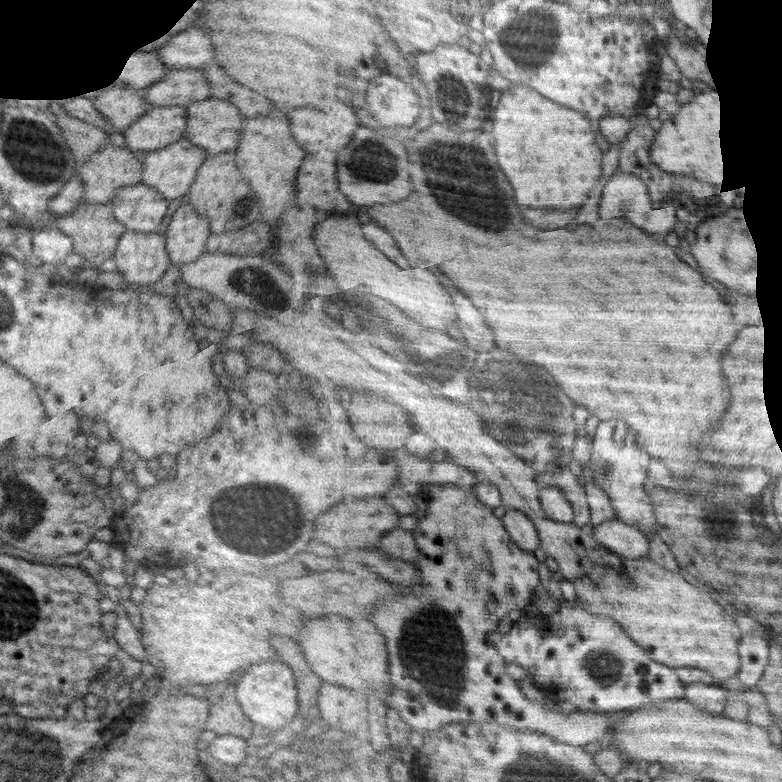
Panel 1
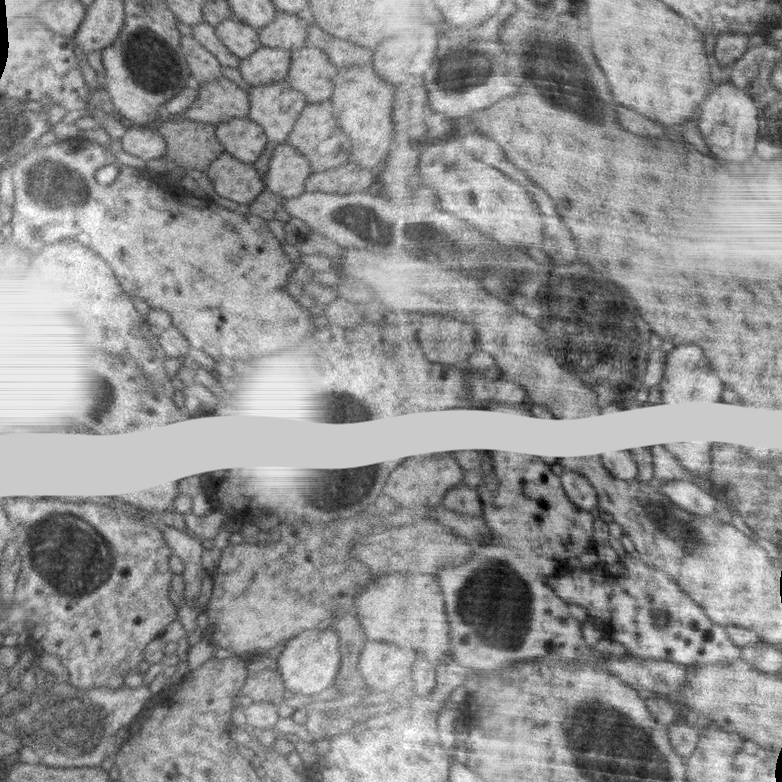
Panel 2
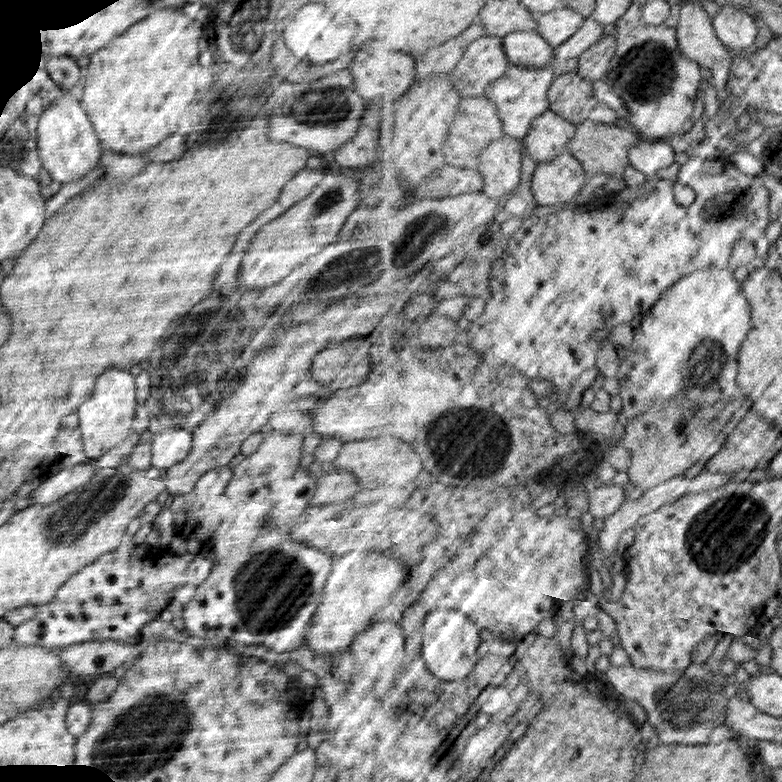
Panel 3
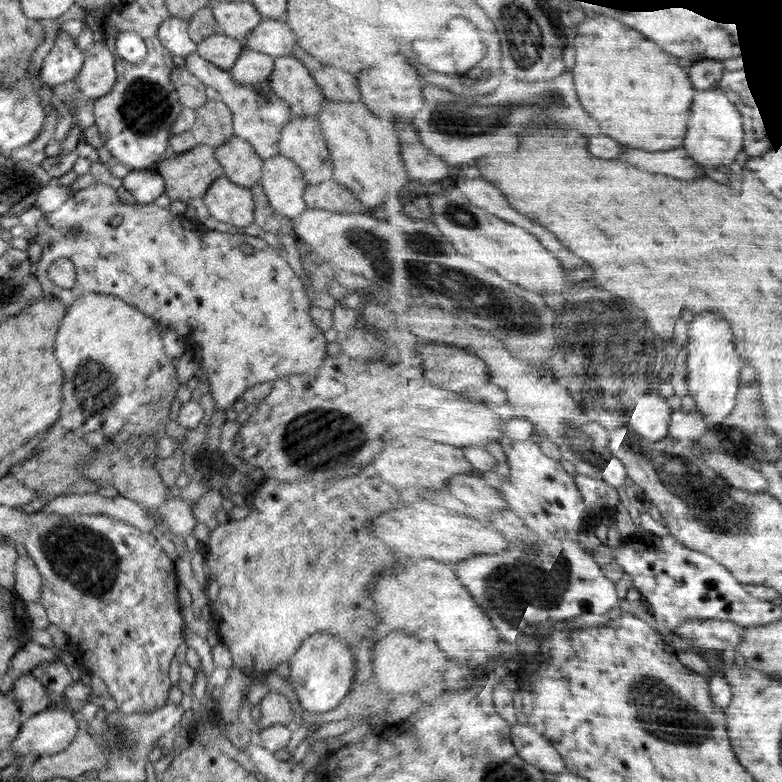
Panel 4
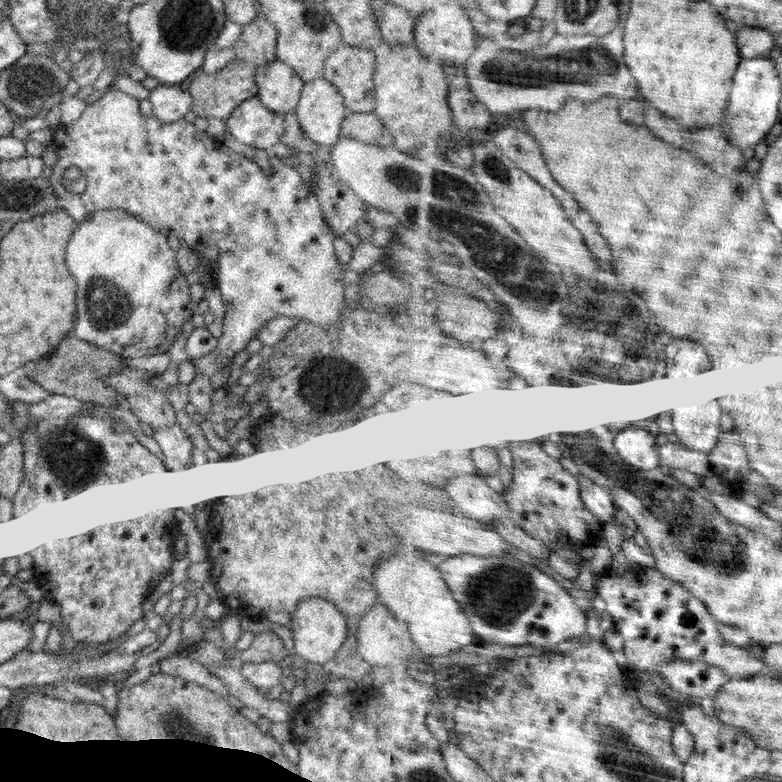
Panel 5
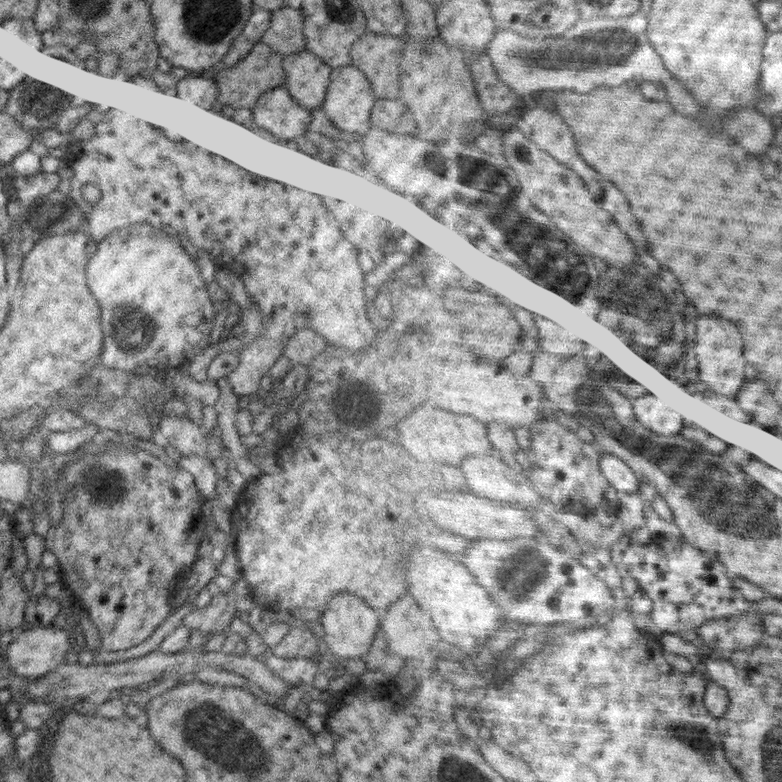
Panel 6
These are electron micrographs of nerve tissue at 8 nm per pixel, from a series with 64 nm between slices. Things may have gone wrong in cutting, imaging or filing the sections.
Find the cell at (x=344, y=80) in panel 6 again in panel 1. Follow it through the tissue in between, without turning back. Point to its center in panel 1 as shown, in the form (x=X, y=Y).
(x=187, y=239)

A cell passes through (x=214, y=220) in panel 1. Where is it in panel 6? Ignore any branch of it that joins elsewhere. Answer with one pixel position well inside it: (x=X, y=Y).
(x=378, y=56)

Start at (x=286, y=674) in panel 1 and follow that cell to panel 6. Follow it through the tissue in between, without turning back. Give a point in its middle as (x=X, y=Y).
(x=349, y=624)

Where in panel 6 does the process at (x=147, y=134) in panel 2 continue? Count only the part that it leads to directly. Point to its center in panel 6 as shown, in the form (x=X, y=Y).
(x=196, y=94)

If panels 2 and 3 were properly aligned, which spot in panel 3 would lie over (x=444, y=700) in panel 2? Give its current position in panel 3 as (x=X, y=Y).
(x=322, y=685)

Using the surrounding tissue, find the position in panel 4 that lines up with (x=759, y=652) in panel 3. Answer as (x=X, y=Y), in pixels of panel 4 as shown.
(x=54, y=690)

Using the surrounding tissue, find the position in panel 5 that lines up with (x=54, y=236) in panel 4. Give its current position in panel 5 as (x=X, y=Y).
(x=67, y=146)

